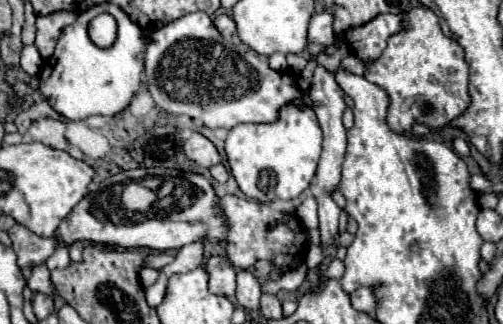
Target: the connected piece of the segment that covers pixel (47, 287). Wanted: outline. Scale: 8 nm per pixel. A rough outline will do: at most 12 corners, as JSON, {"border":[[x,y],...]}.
{"border":[[46,263],[34,265],[28,279],[32,291],[54,299],[54,285]]}

